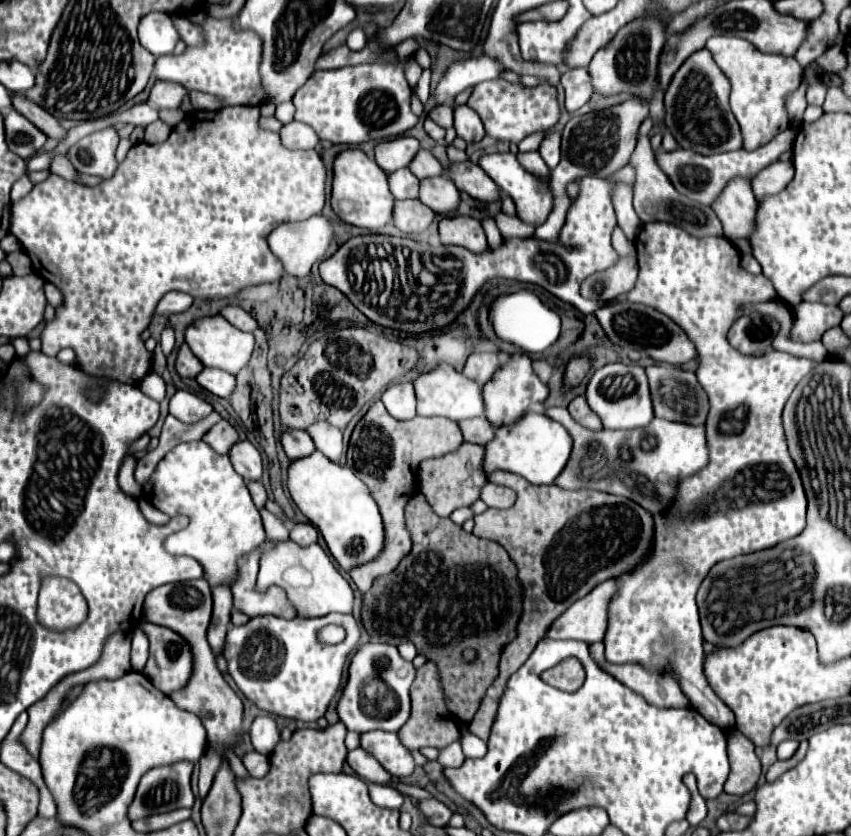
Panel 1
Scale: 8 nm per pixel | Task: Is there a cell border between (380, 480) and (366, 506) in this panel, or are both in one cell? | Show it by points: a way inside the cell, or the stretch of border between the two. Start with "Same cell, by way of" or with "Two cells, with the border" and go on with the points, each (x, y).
Two cells, with the border (348, 574), (355, 566), (365, 565), (374, 561), (386, 548), (386, 530), (377, 501), (371, 496), (367, 485), (350, 469)

